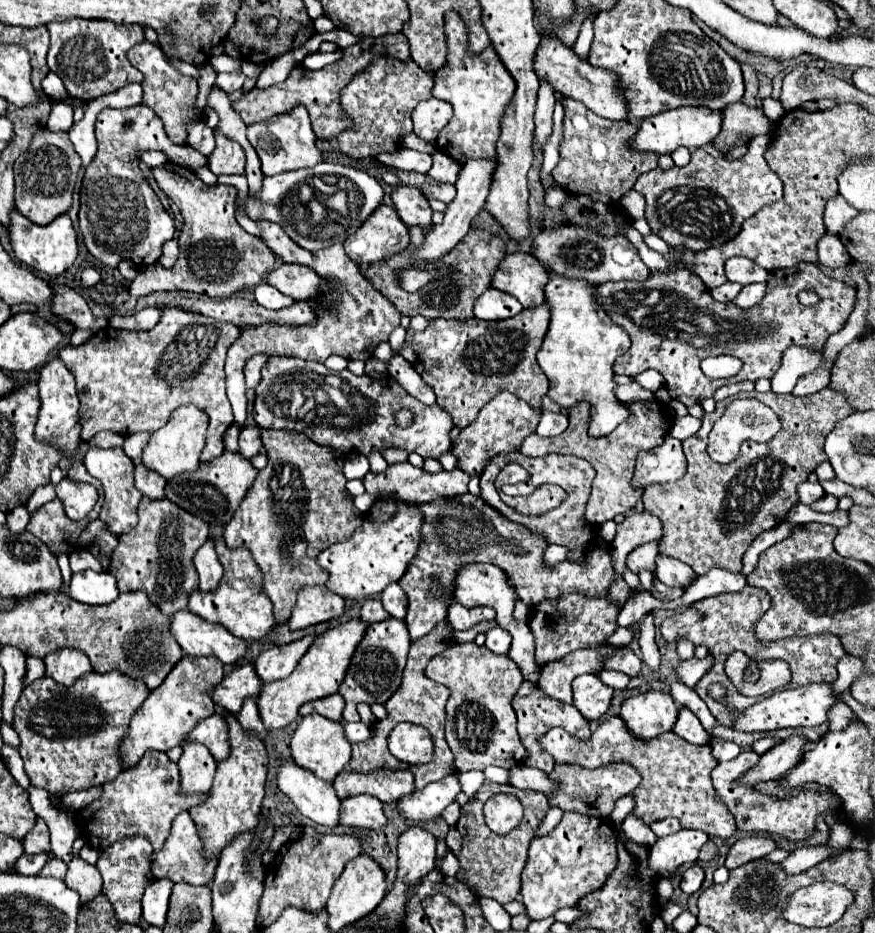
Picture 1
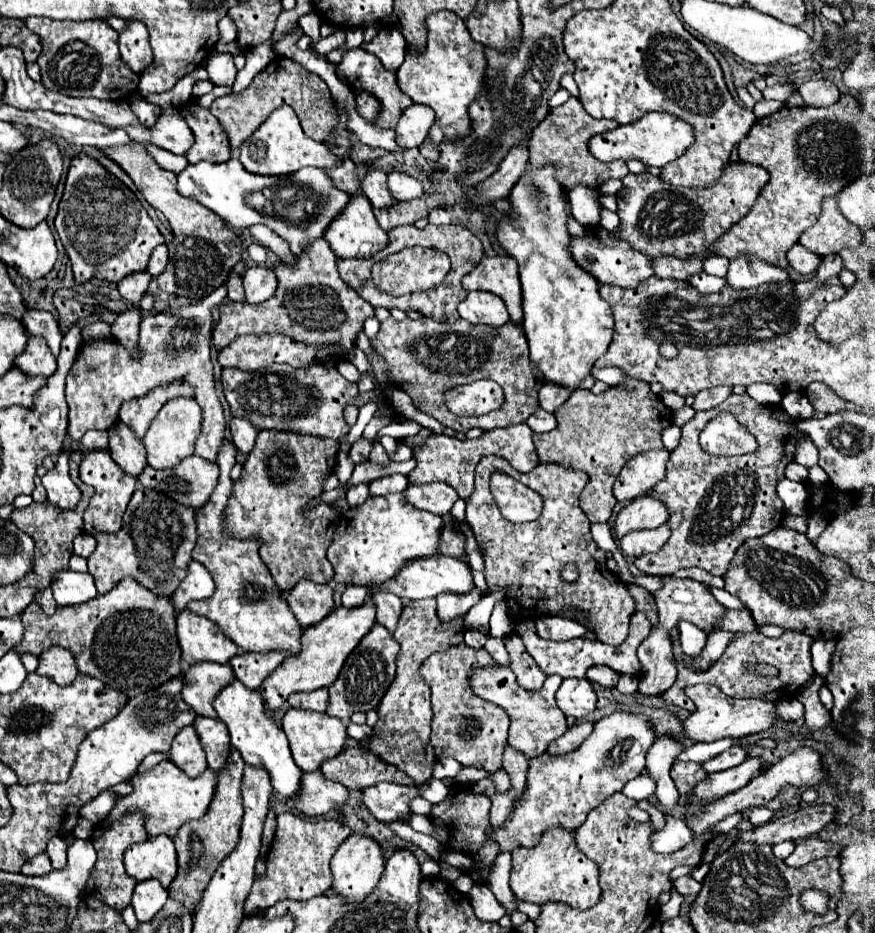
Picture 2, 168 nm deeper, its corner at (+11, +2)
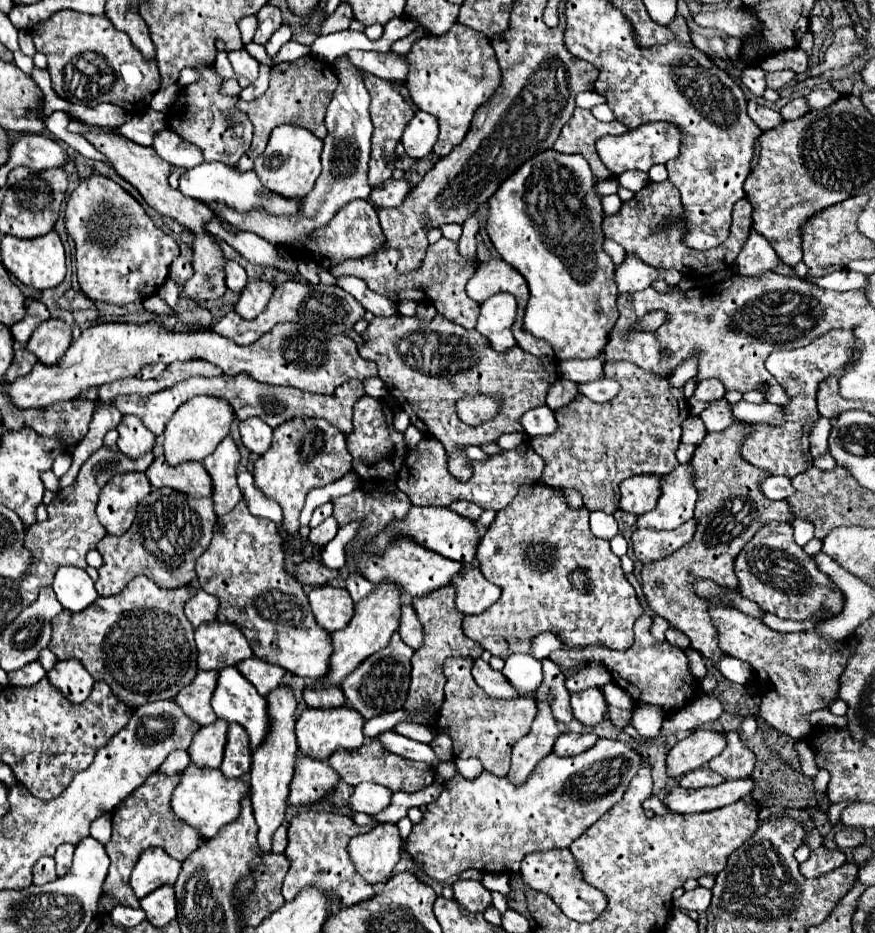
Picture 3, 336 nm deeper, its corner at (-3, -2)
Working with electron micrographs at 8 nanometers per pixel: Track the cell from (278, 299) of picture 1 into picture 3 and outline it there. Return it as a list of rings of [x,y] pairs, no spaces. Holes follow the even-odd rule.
[[[227,261],[225,263],[225,273],[227,273],[225,275],[227,277],[227,287],[231,291],[235,291],[235,293],[245,291],[245,287],[247,287],[247,273],[245,273],[245,269],[239,263]]]

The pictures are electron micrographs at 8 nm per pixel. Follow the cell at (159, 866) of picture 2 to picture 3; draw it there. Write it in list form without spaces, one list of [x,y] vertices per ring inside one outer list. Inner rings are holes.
[[[151,847],[141,853],[131,873],[131,887],[141,899],[163,885],[173,885],[179,877],[179,871],[181,863],[177,859],[167,855],[163,849]]]

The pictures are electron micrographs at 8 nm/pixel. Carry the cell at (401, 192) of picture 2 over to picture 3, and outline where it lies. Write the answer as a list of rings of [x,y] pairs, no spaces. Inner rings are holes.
[[[389,179],[383,187],[373,189],[371,203],[379,207],[399,207],[411,193],[411,185],[405,179]]]

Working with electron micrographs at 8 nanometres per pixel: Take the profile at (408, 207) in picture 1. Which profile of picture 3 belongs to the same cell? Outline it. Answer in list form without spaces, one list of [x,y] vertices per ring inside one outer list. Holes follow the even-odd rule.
[[[365,73],[365,87],[371,95],[371,121],[373,121],[373,149],[371,149],[371,161],[369,161],[369,183],[373,189],[381,187],[387,179],[391,179],[391,171],[393,167],[393,159],[395,159],[395,145],[401,139],[401,131],[409,125],[409,121],[413,119],[413,111],[411,107],[405,103],[405,99],[391,87],[389,81],[379,79],[371,73]]]

